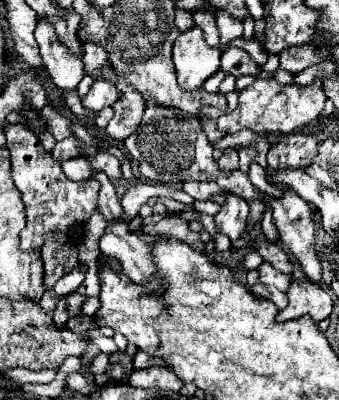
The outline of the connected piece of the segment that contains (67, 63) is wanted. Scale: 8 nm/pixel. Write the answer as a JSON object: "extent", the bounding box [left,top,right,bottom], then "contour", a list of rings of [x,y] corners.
{"extent":[35,17,83,91],"contour":[[[39,17],[39,25],[35,29],[35,39],[41,49],[43,67],[47,67],[49,79],[63,91],[75,89],[83,79],[83,61],[79,57],[71,57],[67,49],[63,49],[55,27],[49,19]]]}

